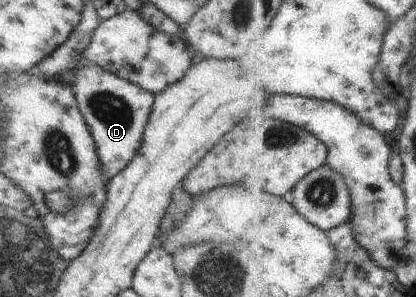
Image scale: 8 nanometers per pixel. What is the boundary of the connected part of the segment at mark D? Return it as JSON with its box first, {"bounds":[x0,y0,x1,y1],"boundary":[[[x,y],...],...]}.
{"bounds":[68,64,154,183],"boundary":[[[78,64],[75,69],[73,75],[70,75],[68,84],[75,95],[78,109],[91,131],[97,147],[99,165],[109,183],[130,163],[140,149],[154,96],[100,66]]]}

